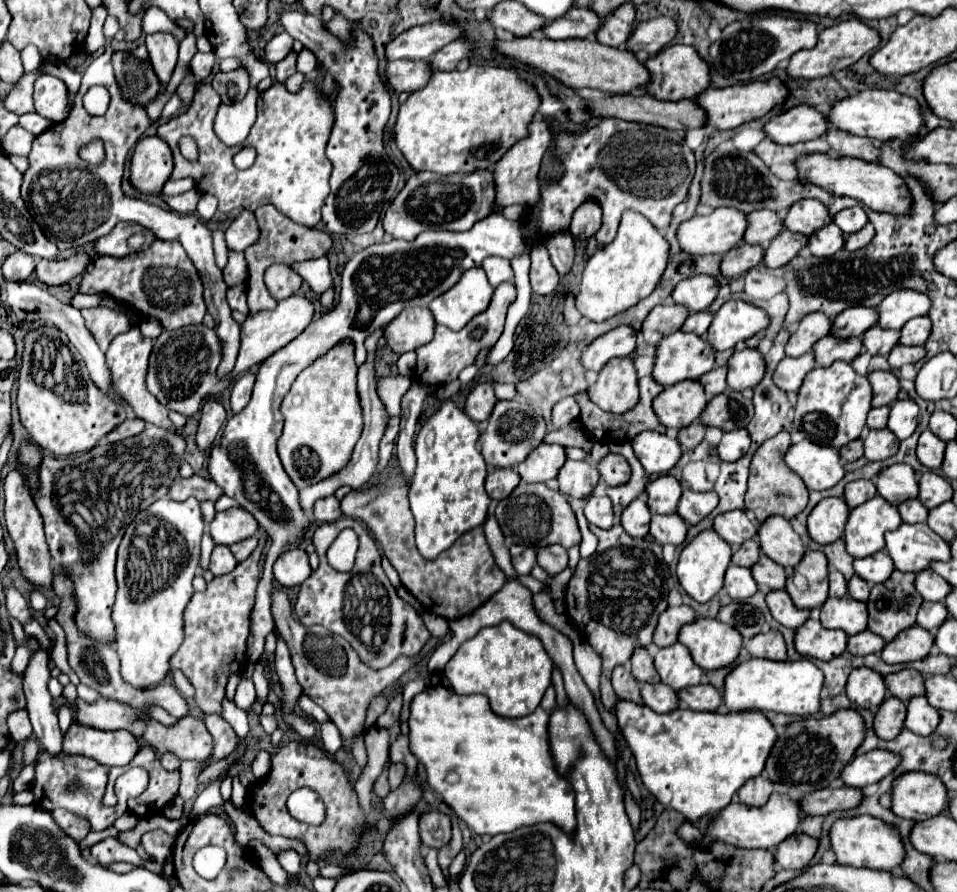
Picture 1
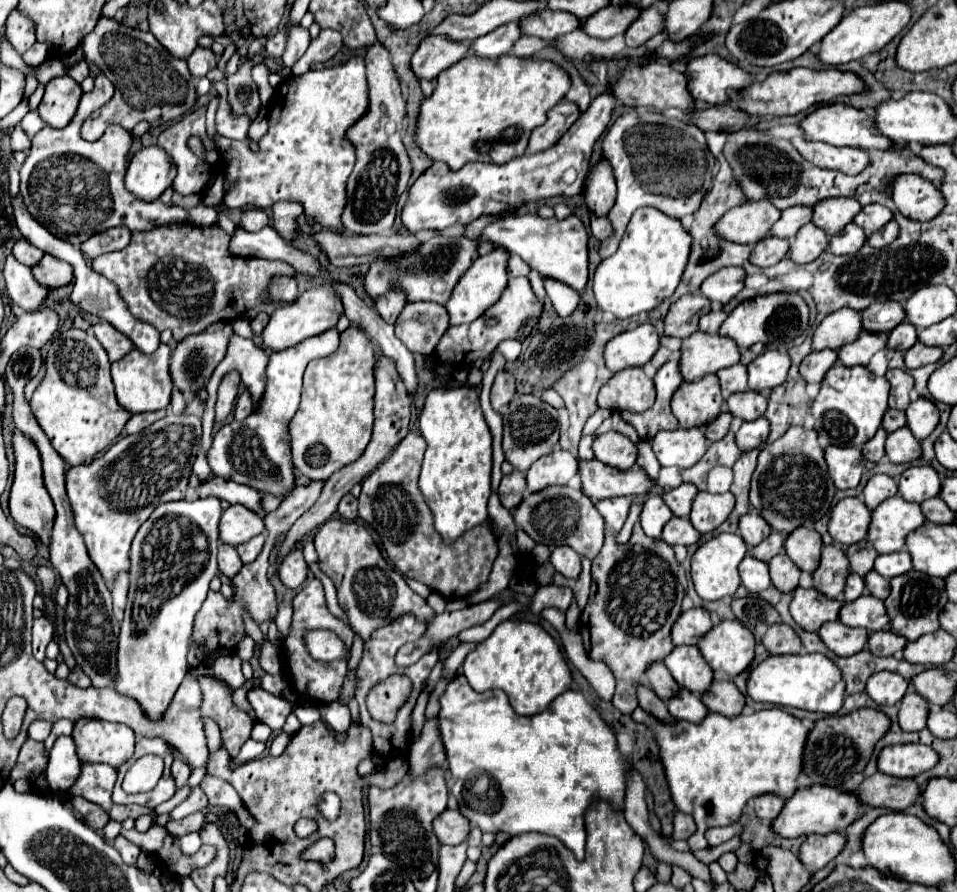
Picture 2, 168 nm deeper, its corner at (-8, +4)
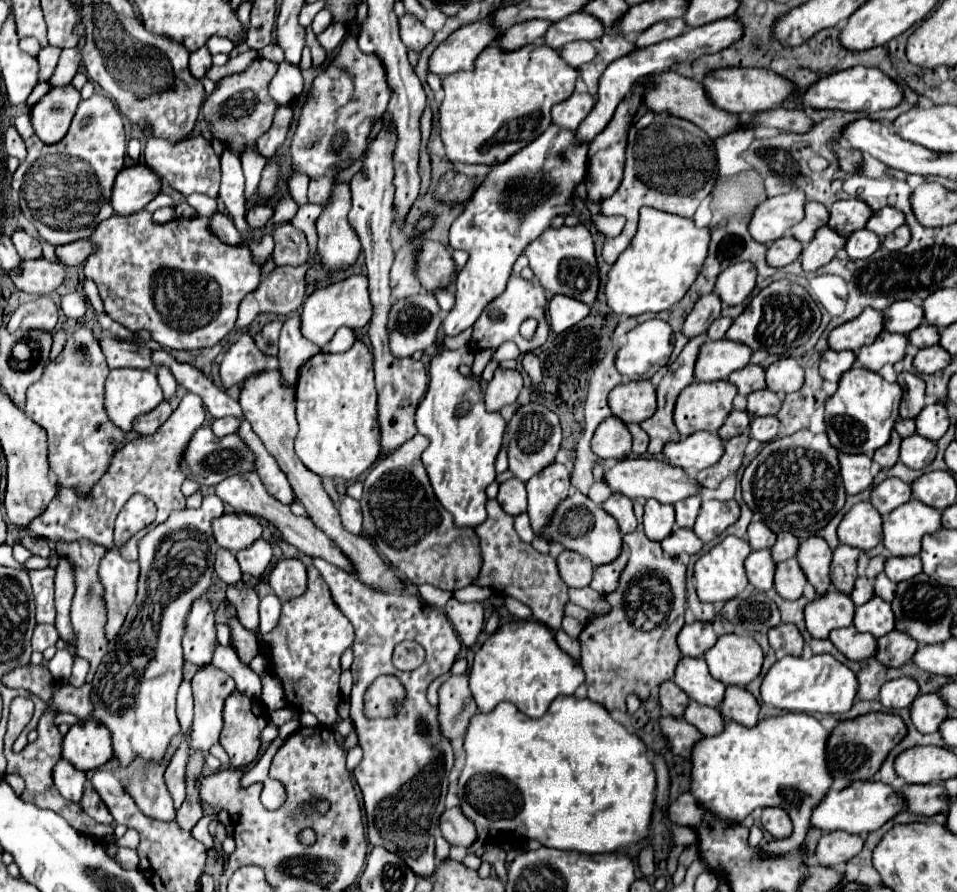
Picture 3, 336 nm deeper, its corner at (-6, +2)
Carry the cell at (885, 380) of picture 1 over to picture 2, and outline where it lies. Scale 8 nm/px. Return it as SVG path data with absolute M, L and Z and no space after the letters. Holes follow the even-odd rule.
M888 369L886 379L890 381L890 401L888 401L888 405L904 411L910 403L910 391L914 387L914 379L902 369Z

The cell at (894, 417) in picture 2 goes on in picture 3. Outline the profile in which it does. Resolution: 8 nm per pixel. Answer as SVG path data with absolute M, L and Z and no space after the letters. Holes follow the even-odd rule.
M898 419L898 423L894 425L894 429L898 431L898 435L902 439L916 435L916 423L914 423L914 419Z

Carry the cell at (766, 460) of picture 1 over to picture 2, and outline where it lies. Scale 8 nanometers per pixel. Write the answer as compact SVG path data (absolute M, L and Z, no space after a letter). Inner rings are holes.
M792 427L780 439L760 451L758 467L752 475L750 503L774 527L788 535L796 527L810 527L832 509L836 487L828 477L822 447L816 441L816 431Z

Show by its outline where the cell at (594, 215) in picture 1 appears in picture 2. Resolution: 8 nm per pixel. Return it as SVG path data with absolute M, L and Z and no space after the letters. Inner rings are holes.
M600 161L590 173L590 177L586 179L584 197L586 197L588 211L598 217L608 215L608 211L614 207L616 183L612 177L612 169L608 169L606 161Z

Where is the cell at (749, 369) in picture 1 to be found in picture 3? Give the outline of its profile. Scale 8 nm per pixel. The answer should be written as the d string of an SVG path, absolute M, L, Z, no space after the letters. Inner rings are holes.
M792 357L780 359L766 369L766 385L778 395L788 395L792 391L798 391L804 385L804 369Z

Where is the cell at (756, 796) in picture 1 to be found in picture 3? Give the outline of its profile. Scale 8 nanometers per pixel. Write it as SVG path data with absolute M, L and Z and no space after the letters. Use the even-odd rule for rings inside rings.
M768 807L762 811L760 817L764 829L774 837L774 839L786 839L792 835L792 823L790 817L786 815L784 809L780 807Z

